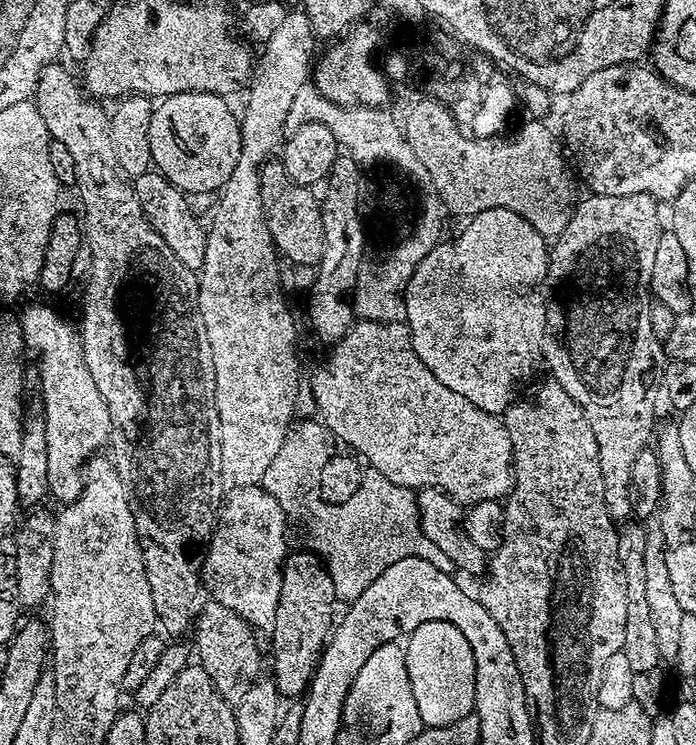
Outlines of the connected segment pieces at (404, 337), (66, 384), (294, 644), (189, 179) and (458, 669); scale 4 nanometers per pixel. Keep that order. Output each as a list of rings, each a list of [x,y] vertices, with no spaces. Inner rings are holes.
[[[361,319],[353,324],[351,332],[340,341],[333,352],[336,353],[312,376],[312,400],[316,403],[317,410],[320,411],[318,413],[319,419],[337,441],[345,440],[353,448],[349,448],[353,453],[359,454],[369,465],[372,463],[371,467],[375,471],[382,473],[386,478],[390,478],[390,482],[403,488],[413,490],[440,488],[443,492],[449,492],[457,502],[465,506],[471,506],[483,500],[503,501],[507,497],[512,490],[514,473],[512,470],[512,442],[503,419],[499,415],[474,406],[474,402],[470,402],[467,396],[454,394],[454,390],[442,386],[436,373],[428,369],[428,365],[422,362],[422,358],[414,350],[412,334],[408,331],[407,323],[380,323],[374,320]]]
[[[32,304],[24,312],[24,317],[19,317],[18,323],[20,325],[21,332],[24,333],[24,343],[29,349],[33,348],[34,351],[40,355],[40,388],[42,391],[42,399],[44,401],[44,412],[45,420],[48,423],[48,444],[49,450],[52,455],[49,458],[49,493],[51,499],[61,500],[61,505],[67,506],[73,504],[80,497],[80,492],[84,488],[84,480],[82,479],[82,473],[86,468],[85,457],[76,456],[82,449],[85,453],[92,454],[92,444],[96,444],[96,440],[100,440],[100,432],[104,432],[104,424],[108,424],[108,418],[110,417],[110,412],[104,412],[106,402],[102,398],[102,394],[98,394],[98,386],[94,386],[94,378],[90,378],[90,366],[86,364],[86,358],[84,357],[84,345],[82,343],[81,333],[78,331],[77,325],[76,328],[67,320],[64,316],[59,316],[54,309],[51,308],[48,304]]]
[[[312,550],[289,551],[288,559],[284,561],[282,594],[278,594],[278,610],[270,629],[276,650],[274,679],[281,697],[300,698],[307,693],[333,631],[332,607],[337,604],[334,582],[324,560]]]
[[[179,92],[165,96],[152,109],[150,118],[150,148],[159,175],[172,184],[192,192],[215,193],[226,178],[230,178],[232,165],[240,157],[240,121],[237,113],[228,109],[223,95],[214,92]]]
[[[424,620],[421,626],[415,628],[409,637],[407,637],[405,645],[406,666],[408,677],[411,678],[411,689],[414,690],[414,700],[418,705],[419,718],[425,727],[445,728],[446,725],[452,725],[454,722],[460,721],[462,718],[471,715],[475,711],[476,704],[476,659],[473,656],[473,648],[465,638],[464,632],[458,630],[452,623],[445,620]]]

